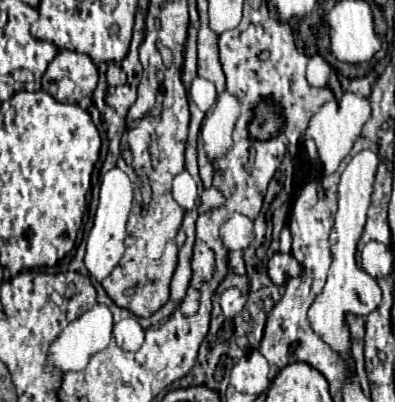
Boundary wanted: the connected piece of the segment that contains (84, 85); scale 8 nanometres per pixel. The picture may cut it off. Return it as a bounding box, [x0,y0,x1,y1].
[42,49,98,103]

